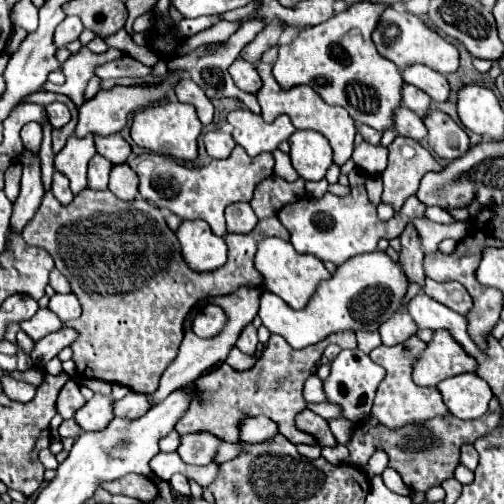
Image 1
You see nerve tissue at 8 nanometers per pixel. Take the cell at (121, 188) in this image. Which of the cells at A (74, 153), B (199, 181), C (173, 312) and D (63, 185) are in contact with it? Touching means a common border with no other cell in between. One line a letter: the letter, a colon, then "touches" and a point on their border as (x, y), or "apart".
A: apart
B: touches (137, 177)
C: touches (119, 198)
D: apart

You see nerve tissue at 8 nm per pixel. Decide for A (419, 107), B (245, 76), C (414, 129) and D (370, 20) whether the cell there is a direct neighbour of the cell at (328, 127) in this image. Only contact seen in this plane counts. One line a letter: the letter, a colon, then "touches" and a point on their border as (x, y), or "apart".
A: apart
B: touches (259, 77)
C: apart
D: touches (315, 91)

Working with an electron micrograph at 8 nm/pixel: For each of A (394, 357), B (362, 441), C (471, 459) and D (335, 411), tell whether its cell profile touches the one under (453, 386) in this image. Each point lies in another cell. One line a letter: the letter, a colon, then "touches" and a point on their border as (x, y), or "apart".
A: touches (443, 400)
B: touches (476, 417)
C: apart
D: apart

